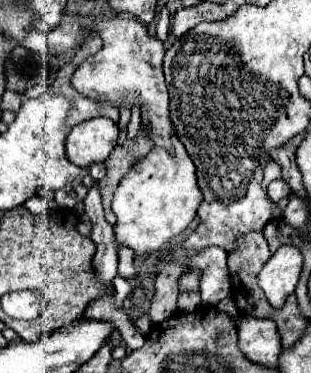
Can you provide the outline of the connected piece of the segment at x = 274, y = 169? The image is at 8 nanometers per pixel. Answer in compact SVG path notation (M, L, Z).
M270 161L270 165L266 165L266 169L264 169L264 181L262 181L262 187L266 189L272 181L276 181L276 179L280 179L282 175L280 175L280 167L274 163L274 161Z

